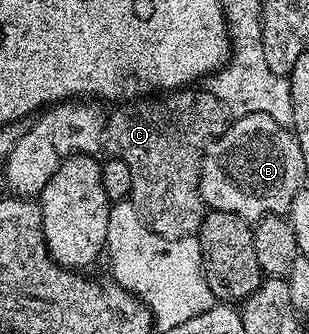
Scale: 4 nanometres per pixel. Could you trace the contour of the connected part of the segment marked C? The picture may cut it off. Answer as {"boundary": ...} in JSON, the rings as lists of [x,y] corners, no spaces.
{"boundary":[[[179,89],[161,97],[127,102],[109,112],[106,126],[102,129],[102,151],[107,156],[124,161],[124,165],[128,165],[128,173],[132,173],[132,189],[128,199],[138,208],[152,234],[170,240],[197,236],[202,218],[208,210],[198,191],[202,157],[211,142],[222,135],[228,126],[228,112],[223,103],[208,89],[194,90],[198,89]]]}

